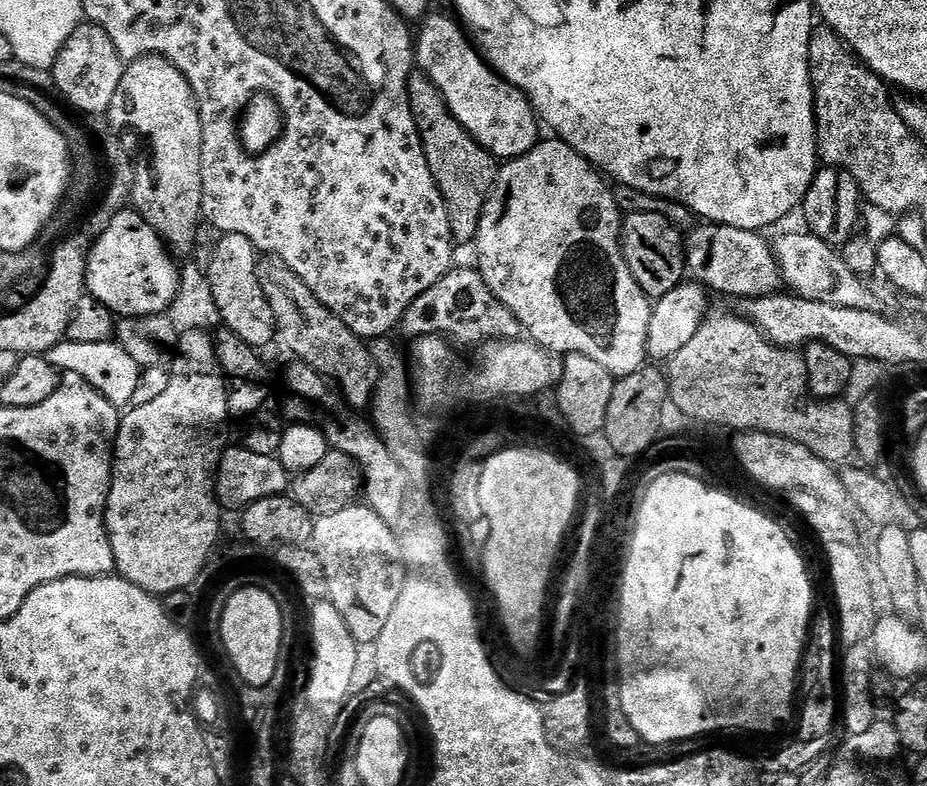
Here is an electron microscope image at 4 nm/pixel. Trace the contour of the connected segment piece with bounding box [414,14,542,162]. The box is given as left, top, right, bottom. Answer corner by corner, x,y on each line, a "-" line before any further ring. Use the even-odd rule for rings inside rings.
428,14
423,17
422,25
424,24
424,29
421,30
420,36
415,37
414,40
414,60
418,65
419,71
423,72
424,75
428,76
433,82
434,86
437,90
442,94
442,98
446,102
446,106
452,112
452,116
459,124
461,124
469,134
474,137
483,148
489,152
492,156
495,156
497,161
507,162
509,160
513,160
514,158
518,158
522,154
526,154
530,150
534,150
534,146
540,143
542,139
542,133
540,133
540,128
542,129
541,121
538,119
536,112
532,108
532,103
529,102
527,96
524,93
518,91
515,86
512,84
508,84
505,82
503,78
497,74
496,71
493,70
492,65
488,63
487,60
484,59
483,56
480,55
479,51
474,47
471,39
465,34
464,30
461,28
461,25
457,23
455,19
451,15
448,16
432,16
433,14

